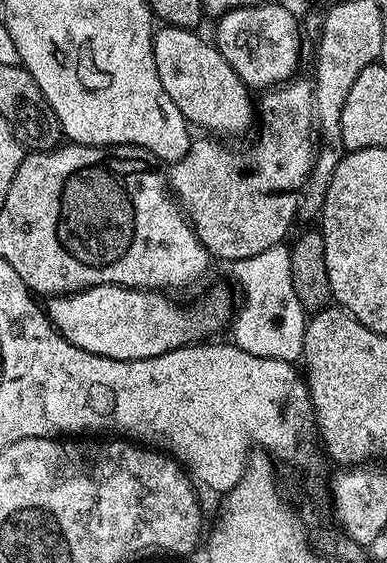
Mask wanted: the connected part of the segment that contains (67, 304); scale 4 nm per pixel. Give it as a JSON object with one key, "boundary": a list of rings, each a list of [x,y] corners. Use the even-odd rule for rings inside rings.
{"boundary":[[[115,283],[87,287],[85,291],[75,291],[68,295],[51,298],[44,310],[54,328],[72,345],[100,357],[112,357],[120,361],[136,361],[160,357],[177,347],[188,347],[207,337],[214,337],[222,326],[231,322],[230,291],[226,287],[214,287],[210,295],[202,299],[195,307],[181,307],[173,303],[169,294],[161,291],[148,291],[137,287],[118,287]]]}

